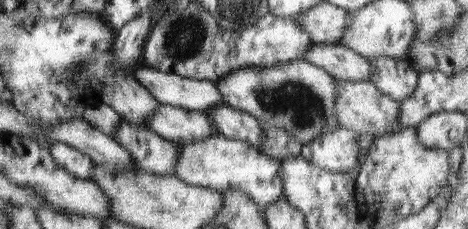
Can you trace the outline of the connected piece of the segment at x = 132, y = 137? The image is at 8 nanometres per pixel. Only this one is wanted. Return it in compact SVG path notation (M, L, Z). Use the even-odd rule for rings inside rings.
M120 120L116 133L110 135L128 149L142 171L162 177L174 177L174 168L181 155L181 146L162 138L154 131L132 126Z

